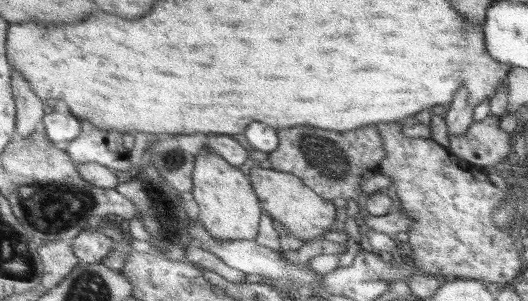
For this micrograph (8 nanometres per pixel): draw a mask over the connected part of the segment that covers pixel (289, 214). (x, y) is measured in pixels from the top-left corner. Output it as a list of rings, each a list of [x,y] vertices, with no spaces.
[[[258,165],[250,170],[249,176],[253,182],[253,189],[261,197],[267,215],[289,229],[288,235],[307,242],[323,238],[332,229],[336,220],[336,207],[330,200],[314,193],[314,190],[310,189],[298,176],[282,170],[272,171],[272,168],[260,168]]]

